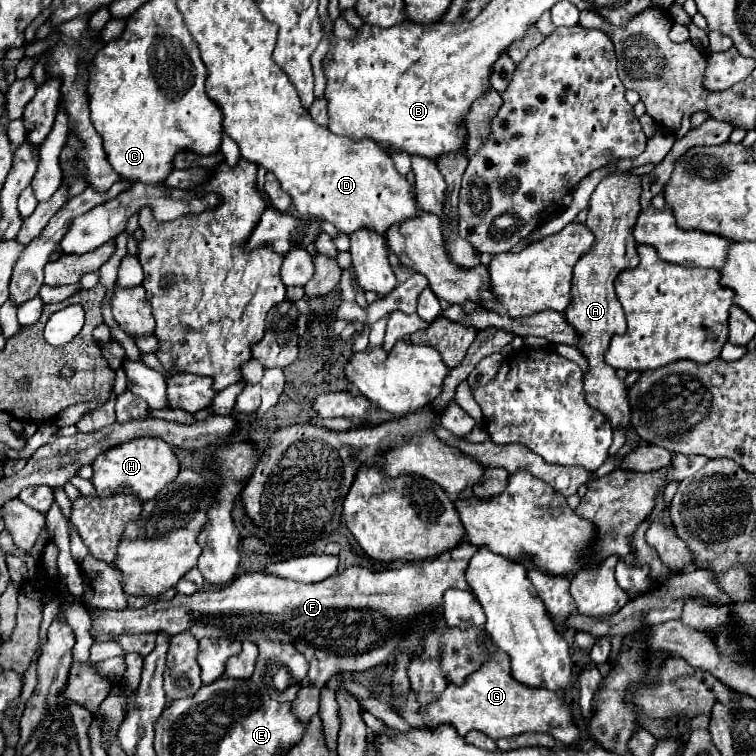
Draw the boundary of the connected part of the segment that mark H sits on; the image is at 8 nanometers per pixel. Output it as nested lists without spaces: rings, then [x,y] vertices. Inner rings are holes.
[[[136,437],[132,441],[120,443],[96,457],[92,463],[94,475],[92,475],[92,485],[96,487],[96,493],[100,497],[110,497],[114,493],[136,493],[142,501],[148,501],[156,497],[156,493],[172,483],[180,471],[180,463],[176,455],[172,453],[172,447],[158,439],[158,437]]]

